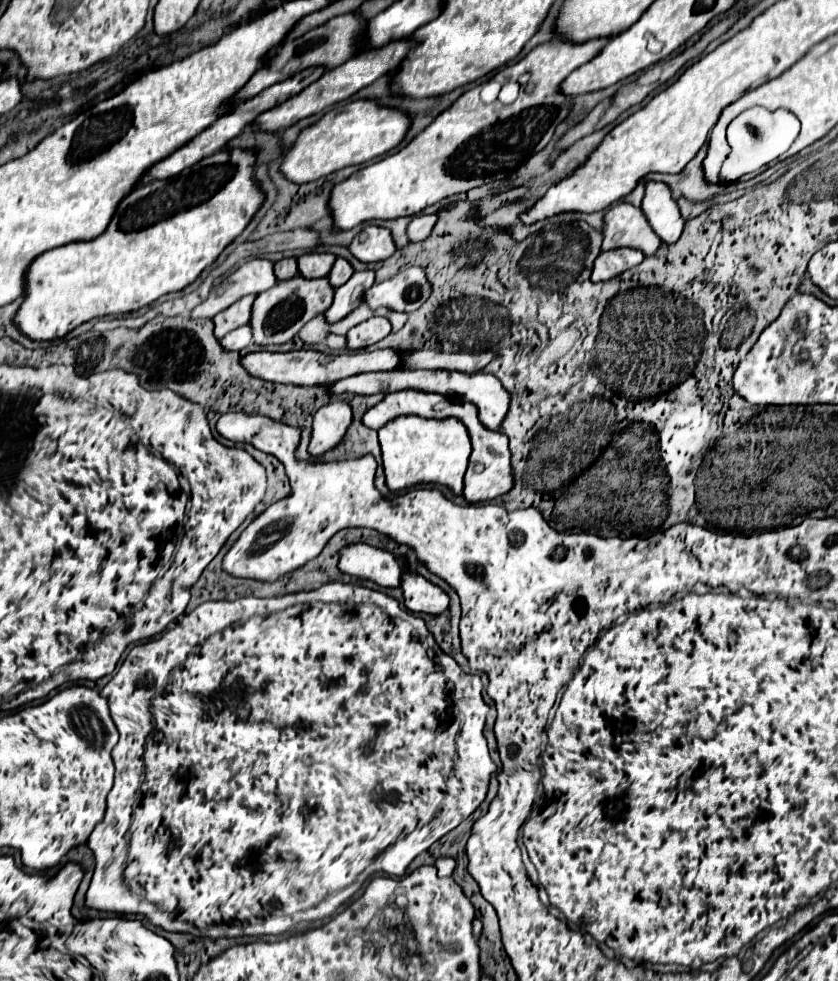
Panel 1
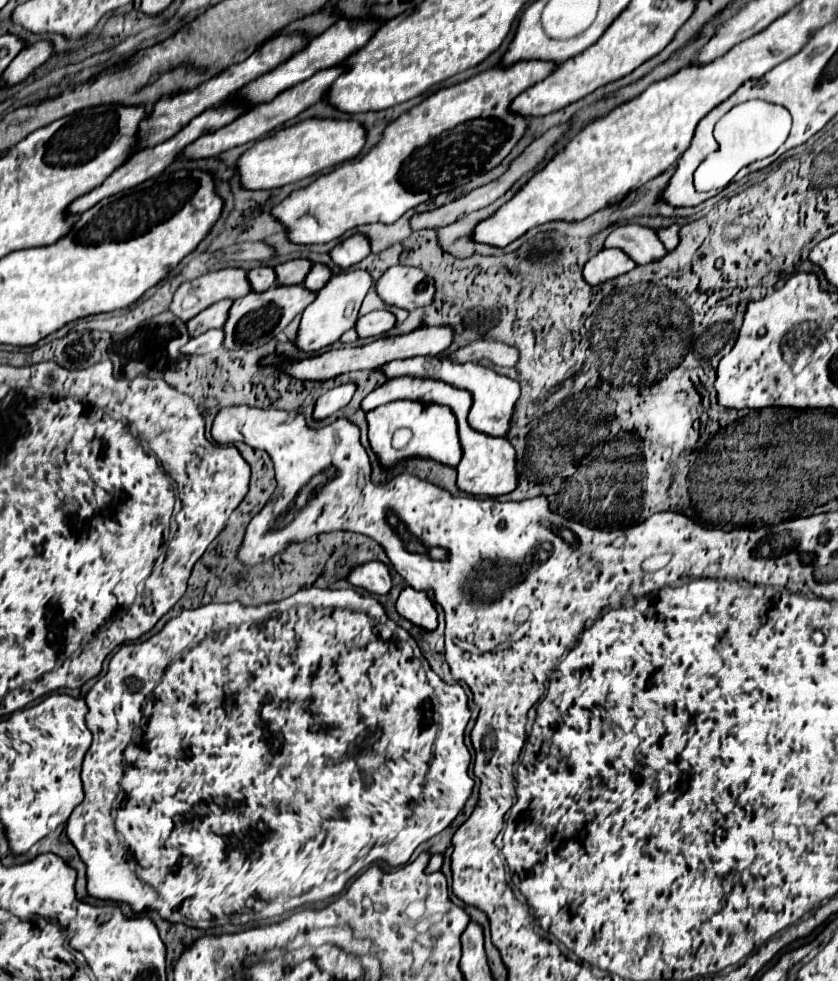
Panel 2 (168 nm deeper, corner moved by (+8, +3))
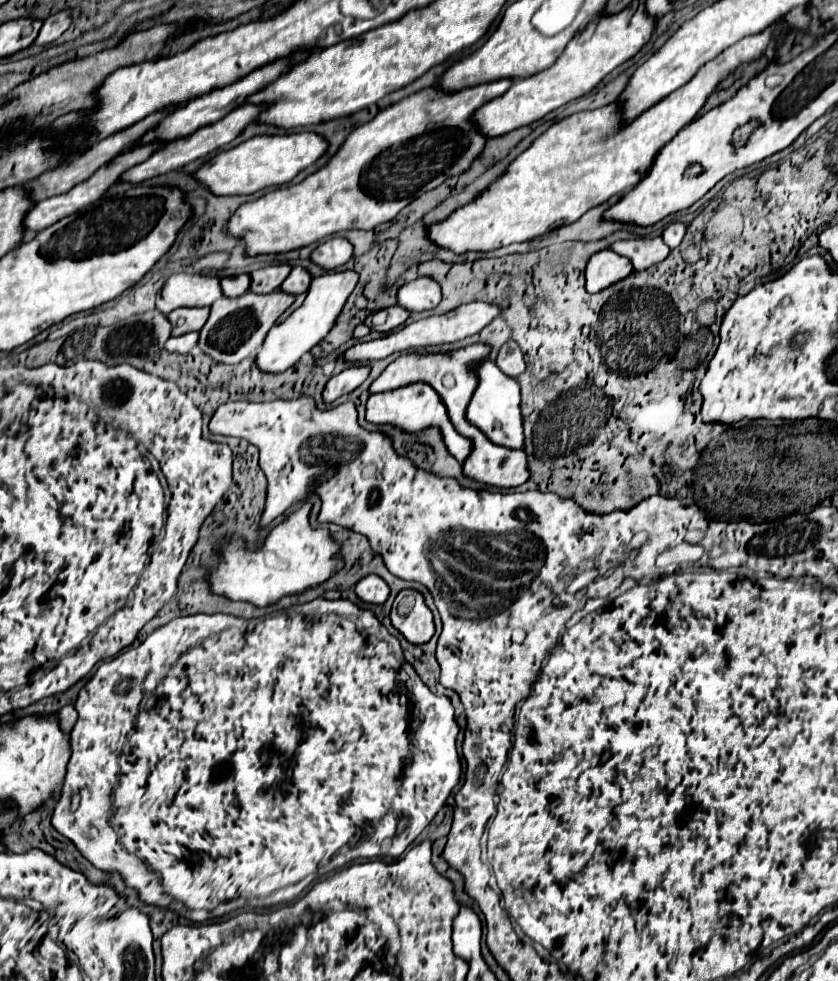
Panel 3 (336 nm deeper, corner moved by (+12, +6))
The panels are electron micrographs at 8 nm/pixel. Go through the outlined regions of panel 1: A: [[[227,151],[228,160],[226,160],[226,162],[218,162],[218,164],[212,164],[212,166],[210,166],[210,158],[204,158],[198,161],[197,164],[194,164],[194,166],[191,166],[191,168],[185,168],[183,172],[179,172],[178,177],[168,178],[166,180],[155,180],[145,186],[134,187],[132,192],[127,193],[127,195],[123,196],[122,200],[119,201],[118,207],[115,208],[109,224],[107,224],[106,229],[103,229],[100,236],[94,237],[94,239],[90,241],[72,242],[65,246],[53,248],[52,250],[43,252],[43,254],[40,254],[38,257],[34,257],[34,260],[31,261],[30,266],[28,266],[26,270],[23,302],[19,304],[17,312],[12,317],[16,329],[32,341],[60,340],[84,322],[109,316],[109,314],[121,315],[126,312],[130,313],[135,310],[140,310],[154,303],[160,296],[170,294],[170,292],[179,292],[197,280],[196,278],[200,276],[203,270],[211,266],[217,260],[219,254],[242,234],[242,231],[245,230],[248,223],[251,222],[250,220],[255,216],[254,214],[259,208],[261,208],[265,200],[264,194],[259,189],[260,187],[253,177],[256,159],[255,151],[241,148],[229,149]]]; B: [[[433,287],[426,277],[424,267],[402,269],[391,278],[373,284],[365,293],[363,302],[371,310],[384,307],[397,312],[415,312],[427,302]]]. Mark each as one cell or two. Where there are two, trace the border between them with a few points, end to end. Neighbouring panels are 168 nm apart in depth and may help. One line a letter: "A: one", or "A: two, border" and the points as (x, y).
A: one
B: one

